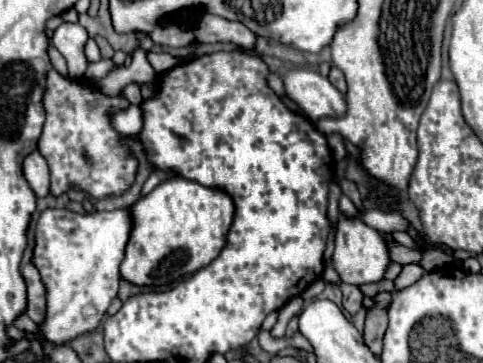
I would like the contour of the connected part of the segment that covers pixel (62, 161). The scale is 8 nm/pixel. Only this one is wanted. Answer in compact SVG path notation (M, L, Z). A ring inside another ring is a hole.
M56 70L48 72L44 94L46 124L38 140L38 152L50 166L52 196L62 196L74 186L96 200L104 200L108 196L120 196L132 186L138 160L130 154L126 138L110 124L112 114L128 106L130 102L126 98L106 96L90 86L86 78L66 78Z

